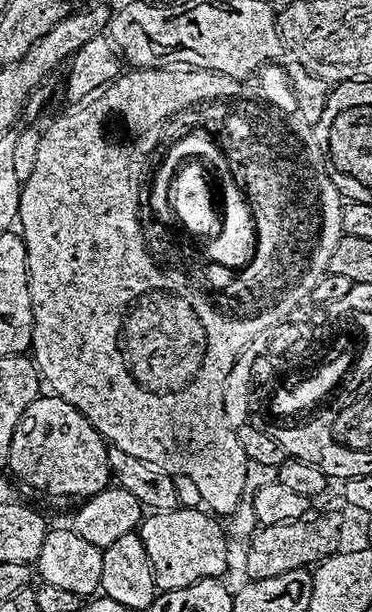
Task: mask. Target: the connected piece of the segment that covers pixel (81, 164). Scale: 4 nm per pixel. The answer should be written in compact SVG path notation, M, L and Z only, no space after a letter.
M159 66L156 68L134 68L126 70L119 75L118 79L111 80L105 88L101 89L93 98L79 103L71 112L58 116L47 128L41 129L40 147L36 153L36 167L28 178L20 184L20 202L18 203L17 227L24 246L26 247L26 269L28 270L28 298L32 298L32 318L34 329L30 339L32 359L38 365L38 375L43 381L50 383L49 391L61 400L67 400L92 426L98 429L107 445L124 450L124 454L132 454L136 458L144 458L144 462L153 462L157 468L169 472L175 478L183 476L191 480L198 487L198 496L203 500L201 503L215 517L226 518L236 510L238 503L247 495L246 491L246 466L247 459L244 450L240 450L240 442L235 429L224 418L224 386L228 374L232 370L240 353L251 345L254 335L266 331L269 324L285 321L288 314L298 303L301 302L303 293L316 286L324 272L329 271L332 250L336 250L336 242L344 235L342 230L342 209L344 197L338 191L336 185L329 183L325 167L314 157L318 158L320 150L315 143L306 143L300 148L300 164L248 164L250 156L246 154L250 148L224 148L218 155L222 157L223 164L230 164L231 182L236 187L238 195L242 197L251 228L251 252L240 264L224 264L220 260L214 260L214 284L202 284L198 280L192 280L186 276L174 262L168 250L172 246L166 240L166 234L178 232L178 230L190 230L180 220L162 220L156 208L150 206L150 198L146 196L150 188L150 176L142 176L142 148L138 144L126 144L121 148L112 137L106 136L106 124L113 120L122 119L126 124L134 124L137 120L151 120L158 124L161 120L177 117L184 110L184 106L192 106L200 98L229 102L239 95L239 81L222 72L209 70L197 70L198 72L177 72L174 68Z

